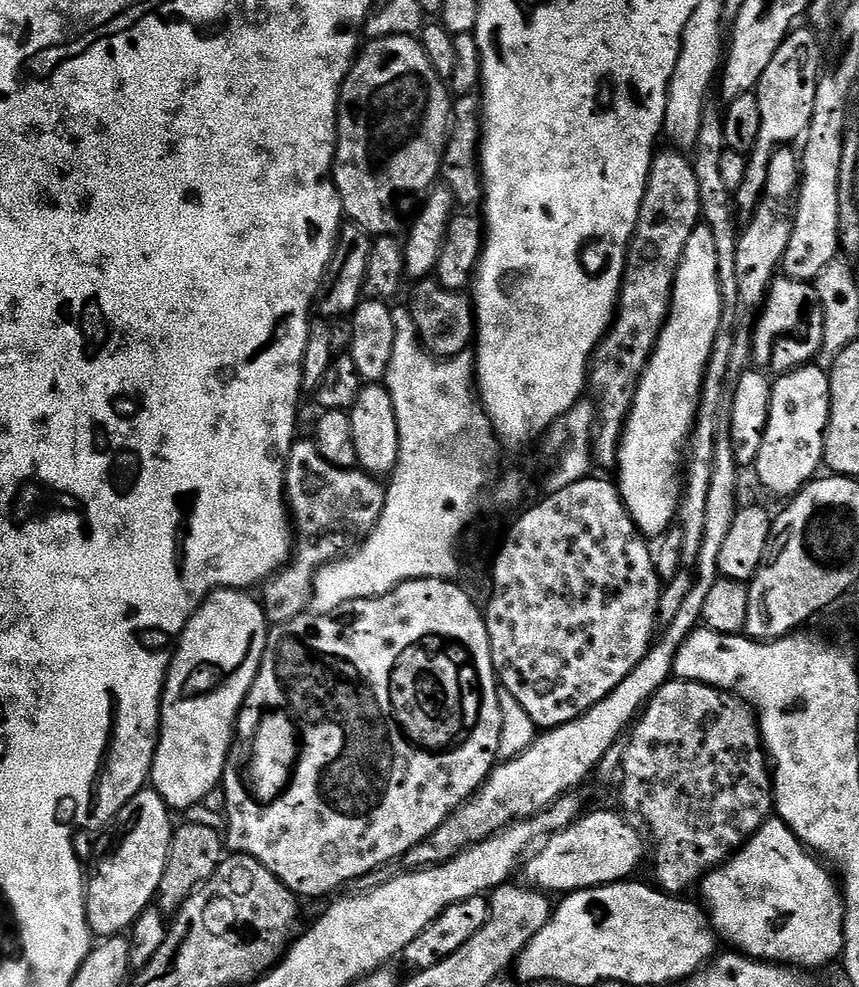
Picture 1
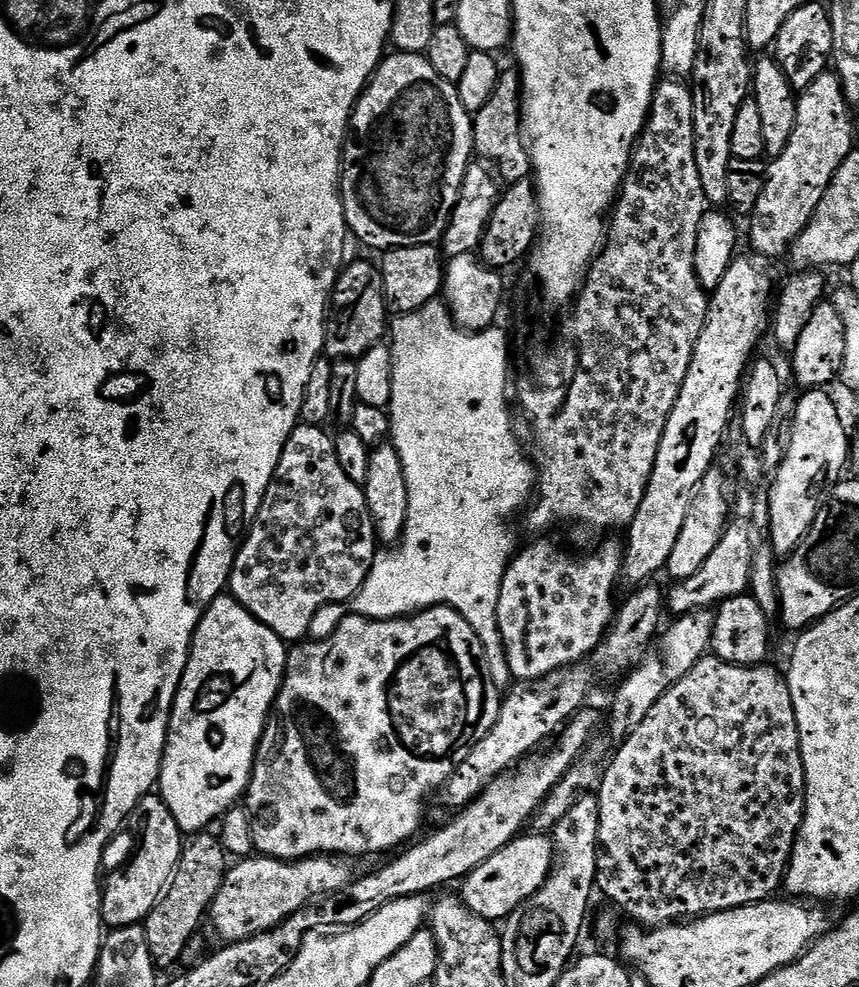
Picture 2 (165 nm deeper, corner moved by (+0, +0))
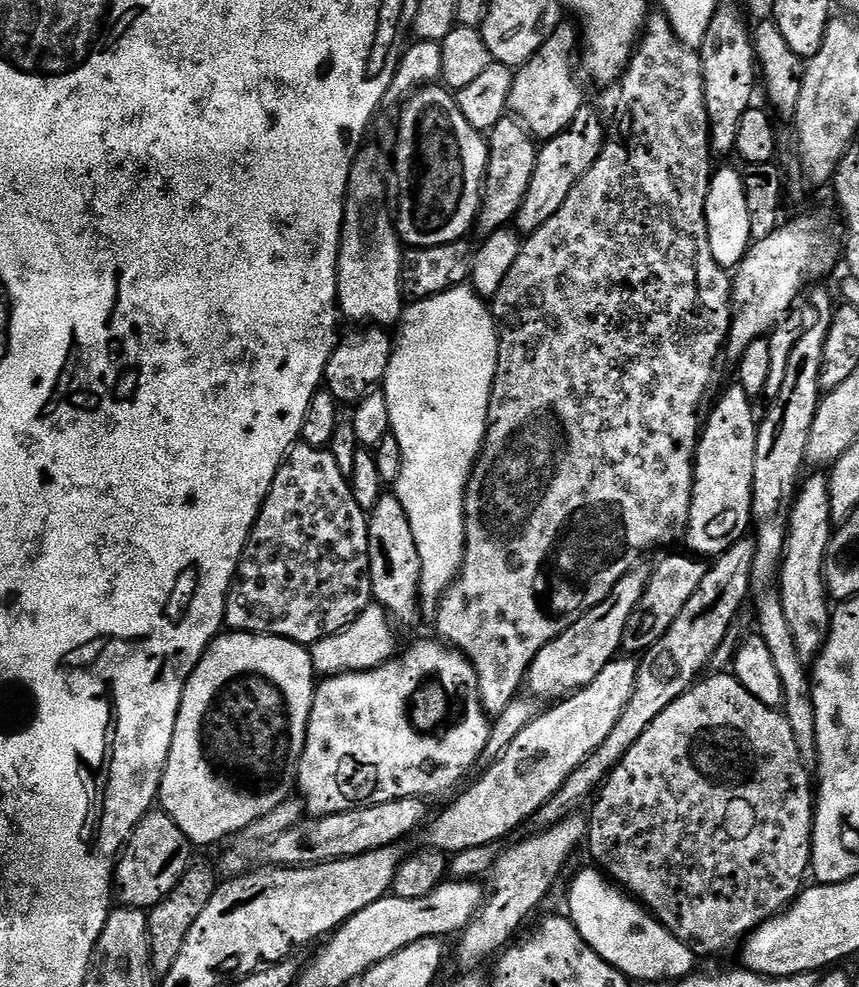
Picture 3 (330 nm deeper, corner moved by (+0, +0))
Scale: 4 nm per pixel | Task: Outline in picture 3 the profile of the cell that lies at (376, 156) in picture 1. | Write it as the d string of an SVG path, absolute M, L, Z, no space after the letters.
M429 86L427 88L420 89L419 92L415 93L415 95L413 95L411 99L407 101L406 107L403 109L403 111L399 113L399 116L400 116L400 128L398 124L398 139L395 141L395 144L394 144L394 149L396 148L396 180L394 176L394 184L395 184L395 187L396 187L396 184L398 187L400 187L400 197L398 197L397 200L395 197L395 200L394 200L394 219L396 222L397 234L400 235L401 241L403 241L403 243L407 245L408 248L429 248L430 246L442 246L443 244L449 244L450 242L454 242L455 240L465 239L465 237L469 235L467 232L470 231L471 228L474 228L474 225L477 223L477 221L479 221L479 218L480 218L480 201L484 195L484 176L488 173L487 139L485 139L485 137L481 135L481 133L477 132L474 126L470 126L470 122L466 122L466 118L462 114L462 110L458 106L458 102L456 101L455 95L453 95L453 93L449 91L449 89L443 86Z

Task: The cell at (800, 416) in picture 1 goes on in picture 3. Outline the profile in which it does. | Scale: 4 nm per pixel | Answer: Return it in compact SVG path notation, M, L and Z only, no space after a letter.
M812 474L801 483L796 499L792 501L792 515L788 518L788 541L784 547L784 562L780 565L778 591L782 598L782 610L786 610L786 622L790 625L790 634L794 634L794 643L798 646L798 654L805 662L815 661L824 648L828 637L828 627L832 624L833 609L830 607L828 588L824 584L824 560L828 557L828 544L832 541L834 521L830 506L830 490L828 476Z

